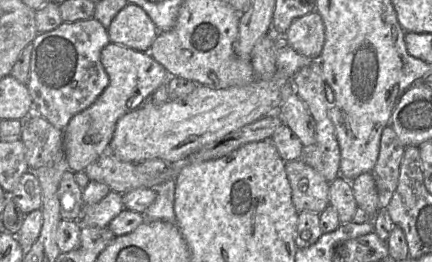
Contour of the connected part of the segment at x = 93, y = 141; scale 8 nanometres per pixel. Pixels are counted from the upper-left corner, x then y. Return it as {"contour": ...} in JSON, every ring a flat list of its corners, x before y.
{"contour":[[109,42,100,53,109,83,99,97,86,109,75,114,63,131,64,154,68,170,84,171,104,152,112,139,116,123,126,113,140,107,170,75,148,52,140,52]]}

